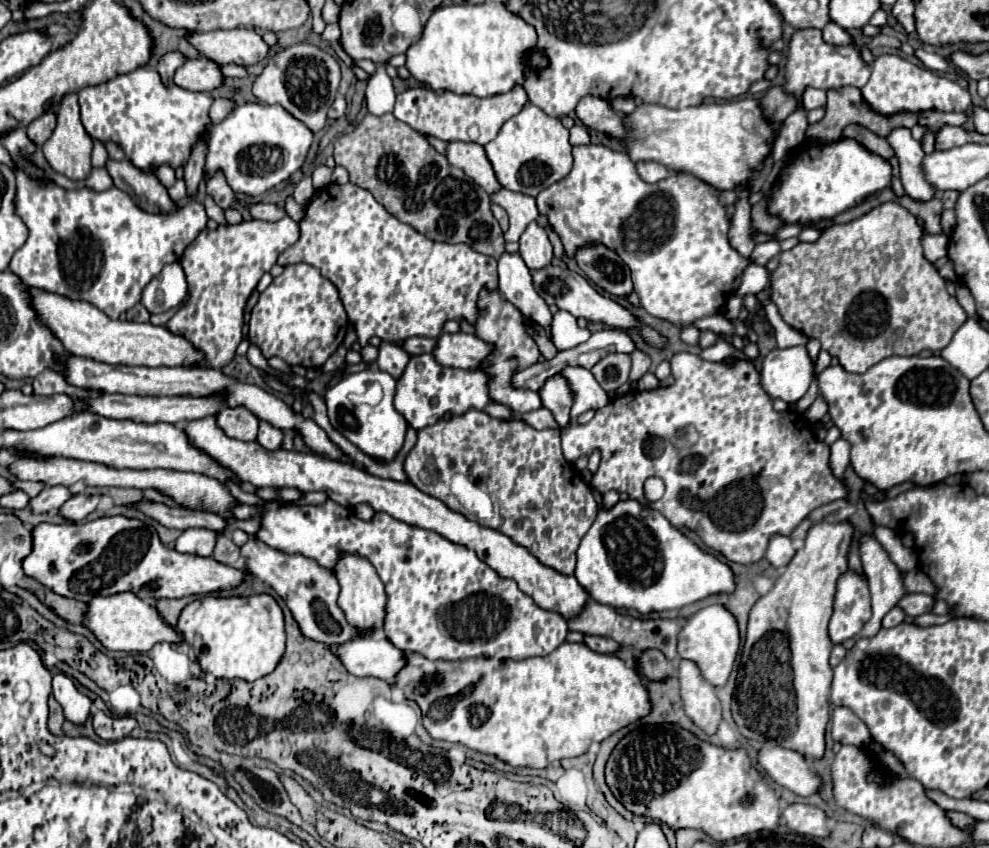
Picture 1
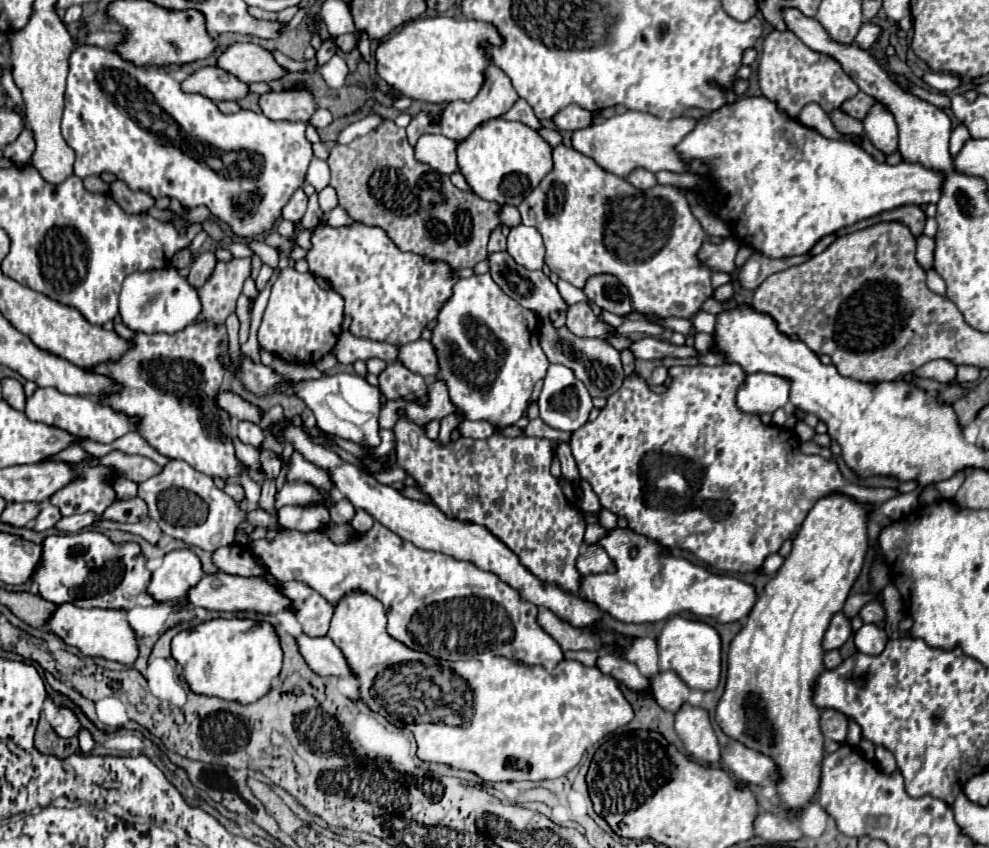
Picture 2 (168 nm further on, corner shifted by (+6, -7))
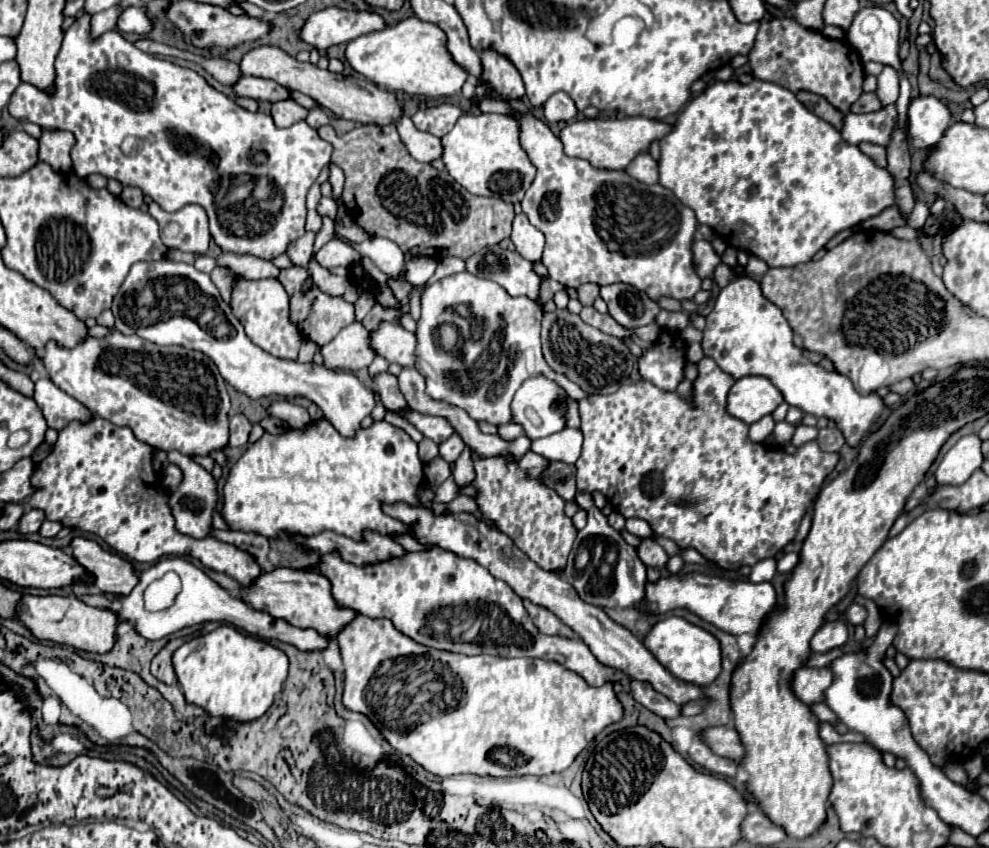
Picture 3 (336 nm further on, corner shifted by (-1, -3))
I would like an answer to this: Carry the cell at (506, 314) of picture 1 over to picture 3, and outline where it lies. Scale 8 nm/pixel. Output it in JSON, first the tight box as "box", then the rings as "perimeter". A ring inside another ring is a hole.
{"box":[415,273,588,425],"perimeter":[[[455,273],[443,277],[429,285],[421,295],[421,319],[417,321],[417,363],[415,369],[425,377],[425,393],[431,399],[445,401],[449,405],[461,407],[475,421],[487,421],[493,425],[509,423],[511,419],[511,399],[515,391],[527,377],[545,375],[557,379],[557,383],[573,397],[580,400],[588,396],[575,383],[565,379],[565,375],[555,373],[543,359],[541,353],[541,315],[543,309],[537,301],[529,297],[511,297],[497,283],[481,279],[469,273]]]}

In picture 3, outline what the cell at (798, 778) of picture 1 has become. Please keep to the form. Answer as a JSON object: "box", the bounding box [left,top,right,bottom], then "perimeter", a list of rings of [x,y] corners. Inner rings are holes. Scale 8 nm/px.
{"box":[701,727,743,763],"perimeter":[[[707,727],[701,731],[703,743],[711,747],[715,755],[729,757],[737,763],[743,759],[743,747],[739,741],[739,735],[735,729],[725,729],[725,727]]]}

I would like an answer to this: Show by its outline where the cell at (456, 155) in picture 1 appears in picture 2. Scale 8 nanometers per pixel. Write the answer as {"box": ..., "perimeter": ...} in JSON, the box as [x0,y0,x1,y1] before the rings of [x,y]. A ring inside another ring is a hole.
{"box":[414,135,458,175],"perimeter":[[[422,135],[414,147],[416,159],[428,163],[432,169],[452,175],[458,173],[456,143],[444,135]]]}

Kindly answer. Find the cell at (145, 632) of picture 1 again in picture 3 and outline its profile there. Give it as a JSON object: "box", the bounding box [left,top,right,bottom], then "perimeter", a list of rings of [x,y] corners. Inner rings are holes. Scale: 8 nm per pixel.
{"box":[17,595,119,653],"perimeter":[[[23,595],[17,603],[17,619],[41,641],[71,645],[75,649],[93,651],[93,653],[105,653],[113,647],[115,627],[119,623],[113,611],[89,607],[83,601],[79,601],[75,595],[69,595],[69,597]]]}

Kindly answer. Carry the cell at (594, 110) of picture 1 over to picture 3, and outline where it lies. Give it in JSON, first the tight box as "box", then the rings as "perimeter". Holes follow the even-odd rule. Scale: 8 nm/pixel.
{"box":[543,91,577,123],"perimeter":[[[563,91],[553,93],[545,103],[543,103],[543,113],[549,123],[557,121],[571,121],[577,115],[577,107],[571,101],[571,97]]]}

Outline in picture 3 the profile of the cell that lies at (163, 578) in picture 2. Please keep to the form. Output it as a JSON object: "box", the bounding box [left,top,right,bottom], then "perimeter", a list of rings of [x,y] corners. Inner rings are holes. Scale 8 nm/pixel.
{"box":[115,557,329,651],"perimeter":[[[167,557],[167,559],[161,559],[157,561],[155,565],[151,565],[147,571],[175,571],[179,577],[181,577],[181,593],[175,601],[173,607],[165,609],[165,611],[159,611],[159,613],[149,613],[143,609],[143,589],[145,589],[145,571],[139,575],[139,581],[135,585],[135,589],[127,595],[115,595],[115,601],[121,603],[121,609],[117,611],[117,615],[121,619],[125,619],[127,623],[133,623],[135,631],[139,635],[143,635],[145,639],[161,639],[161,637],[167,637],[179,629],[185,629],[185,627],[191,627],[191,625],[197,625],[197,623],[205,623],[205,621],[223,621],[223,623],[231,623],[239,629],[245,629],[247,633],[251,635],[257,635],[257,637],[263,637],[263,639],[279,639],[283,643],[289,643],[289,645],[295,645],[297,649],[301,651],[317,651],[317,649],[323,649],[327,647],[329,639],[319,635],[317,631],[313,629],[299,629],[299,627],[293,627],[289,623],[285,623],[285,619],[277,619],[277,617],[271,617],[271,615],[265,615],[263,611],[253,611],[253,607],[249,607],[245,601],[239,601],[239,599],[233,599],[223,587],[219,587],[213,579],[209,579],[199,567],[195,567],[193,563],[181,559],[181,557]]]}

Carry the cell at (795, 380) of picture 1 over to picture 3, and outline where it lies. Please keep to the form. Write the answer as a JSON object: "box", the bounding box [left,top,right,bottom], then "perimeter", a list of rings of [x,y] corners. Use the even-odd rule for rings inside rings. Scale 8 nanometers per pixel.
{"box":[727,377,783,425],"perimeter":[[[741,377],[727,395],[727,413],[747,425],[771,415],[783,403],[781,391],[765,377]]]}

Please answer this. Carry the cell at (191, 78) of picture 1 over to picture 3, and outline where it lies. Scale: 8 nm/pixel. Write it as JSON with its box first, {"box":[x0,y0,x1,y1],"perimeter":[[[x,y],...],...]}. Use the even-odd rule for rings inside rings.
{"box":[233,75,291,103],"perimeter":[[[243,75],[233,85],[233,91],[239,97],[251,97],[251,99],[269,101],[269,103],[291,99],[291,91],[285,89],[285,87],[281,87],[279,83],[269,81],[269,79],[259,79],[259,77],[247,77],[247,75]]]}

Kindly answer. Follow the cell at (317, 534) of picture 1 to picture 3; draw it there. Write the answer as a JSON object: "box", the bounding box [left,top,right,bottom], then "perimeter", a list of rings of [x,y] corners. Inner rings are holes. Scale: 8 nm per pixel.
{"box":[319,547,631,687],"perimeter":[[[435,547],[431,551],[421,553],[407,553],[403,559],[393,559],[379,565],[363,565],[357,567],[353,563],[343,561],[337,553],[327,553],[321,557],[319,571],[331,581],[333,597],[339,607],[355,609],[361,615],[371,619],[389,619],[403,635],[411,637],[421,645],[429,645],[435,649],[457,651],[465,655],[499,655],[499,657],[539,657],[551,659],[559,665],[579,673],[589,685],[601,687],[605,683],[621,683],[629,687],[631,679],[623,671],[615,671],[605,667],[597,661],[597,657],[585,647],[583,639],[567,639],[567,637],[551,637],[537,631],[529,613],[523,607],[523,601],[513,595],[513,589],[501,581],[493,579],[485,567],[481,567],[473,559],[465,559]],[[453,605],[479,605],[483,611],[483,623],[477,635],[477,641],[451,641],[447,637],[433,637],[425,635],[423,627],[427,625],[427,615],[439,607],[453,607]]]}

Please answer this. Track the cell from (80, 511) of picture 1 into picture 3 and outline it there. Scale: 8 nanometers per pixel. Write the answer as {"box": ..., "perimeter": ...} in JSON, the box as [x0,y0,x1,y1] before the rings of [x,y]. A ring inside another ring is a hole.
{"box":[19,509,45,535],"perimeter":[[[25,509],[25,515],[19,519],[19,533],[27,535],[27,533],[37,533],[41,523],[45,521],[45,513],[39,509]]]}

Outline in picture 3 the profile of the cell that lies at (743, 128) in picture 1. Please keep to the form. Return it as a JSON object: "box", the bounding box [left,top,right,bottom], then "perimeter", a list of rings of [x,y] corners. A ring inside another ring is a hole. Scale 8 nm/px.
{"box":[559,117,671,169],"perimeter":[[[623,117],[623,119],[583,119],[571,121],[559,131],[563,151],[569,157],[579,157],[589,161],[599,169],[625,169],[637,153],[649,151],[651,141],[661,139],[671,131],[671,125],[659,123],[649,117]]]}

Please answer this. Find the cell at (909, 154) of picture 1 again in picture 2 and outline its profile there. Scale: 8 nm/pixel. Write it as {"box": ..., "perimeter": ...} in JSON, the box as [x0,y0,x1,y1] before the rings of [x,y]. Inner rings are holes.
{"box":[864,103,898,155],"perimeter":[[[876,103],[870,109],[868,117],[864,119],[864,129],[874,147],[884,155],[892,155],[898,151],[898,125],[892,113],[884,109],[884,105]]]}

